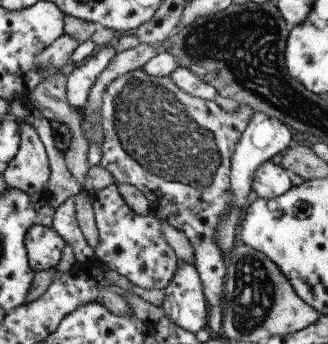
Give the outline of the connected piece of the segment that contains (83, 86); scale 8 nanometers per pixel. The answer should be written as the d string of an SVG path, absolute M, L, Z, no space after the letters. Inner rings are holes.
M100 46L84 65L66 72L67 100L72 107L82 112L98 74L106 69L115 55L113 47Z

